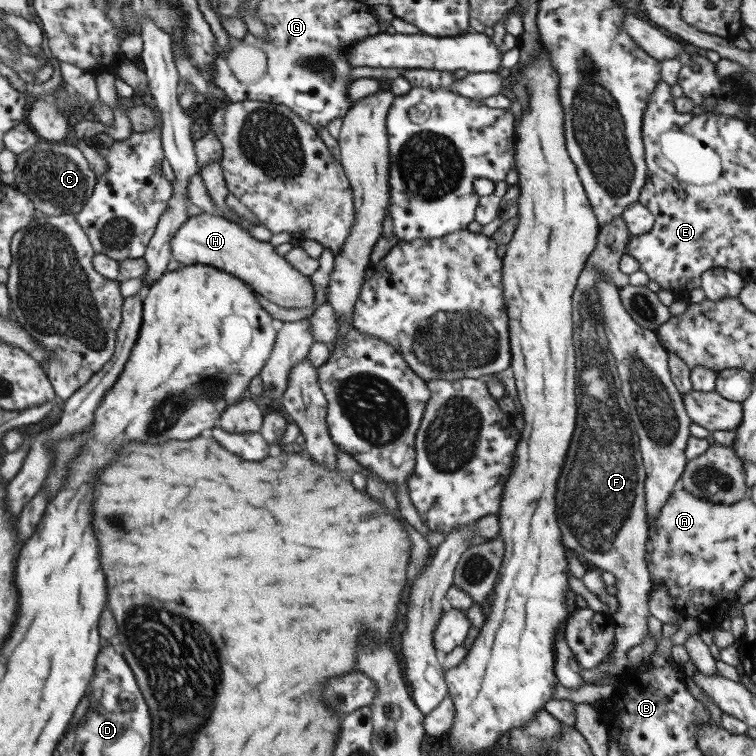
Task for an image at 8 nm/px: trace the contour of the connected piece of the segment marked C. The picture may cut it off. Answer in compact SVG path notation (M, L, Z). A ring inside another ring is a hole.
M40 140L31 149L19 154L13 172L14 186L32 200L35 209L52 216L80 212L83 203L92 195L97 178L88 159L74 144L46 140Z

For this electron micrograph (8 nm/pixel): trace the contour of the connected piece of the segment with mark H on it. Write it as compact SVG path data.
M205 212L192 215L178 228L170 245L173 258L182 265L214 266L244 280L255 292L264 295L274 304L284 308L304 308L314 303L316 291L310 277L293 268L276 252L272 244L250 236L246 229L234 221Z

